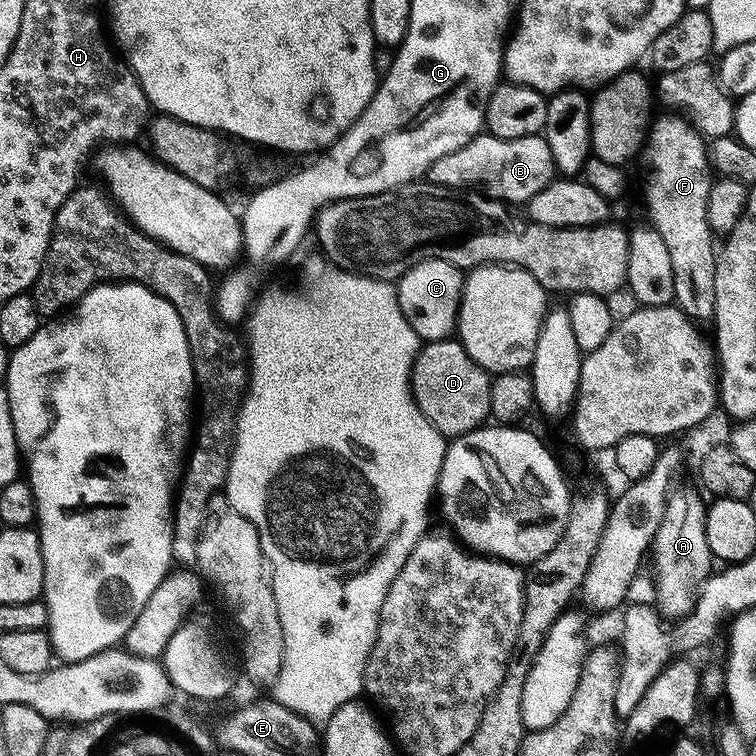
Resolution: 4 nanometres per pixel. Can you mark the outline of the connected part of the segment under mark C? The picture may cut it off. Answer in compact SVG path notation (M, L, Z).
M441 260L422 262L400 277L398 291L402 314L406 314L410 326L414 326L414 334L418 334L424 344L451 340L457 335L465 279L461 269Z

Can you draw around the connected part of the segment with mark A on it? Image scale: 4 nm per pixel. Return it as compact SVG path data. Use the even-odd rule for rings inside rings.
M675 489L669 495L662 524L653 542L652 560L656 562L656 588L660 591L654 604L660 616L672 622L683 621L695 610L700 590L714 572L712 564L716 559L706 535L707 509L707 503L704 504L694 489Z

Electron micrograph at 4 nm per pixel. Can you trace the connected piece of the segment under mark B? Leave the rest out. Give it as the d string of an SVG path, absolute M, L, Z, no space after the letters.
M480 134L472 139L476 140L470 141L465 148L457 147L446 158L434 162L427 179L447 188L483 190L493 200L503 200L513 206L527 205L557 179L554 154L543 135L521 140L499 140L491 134Z

